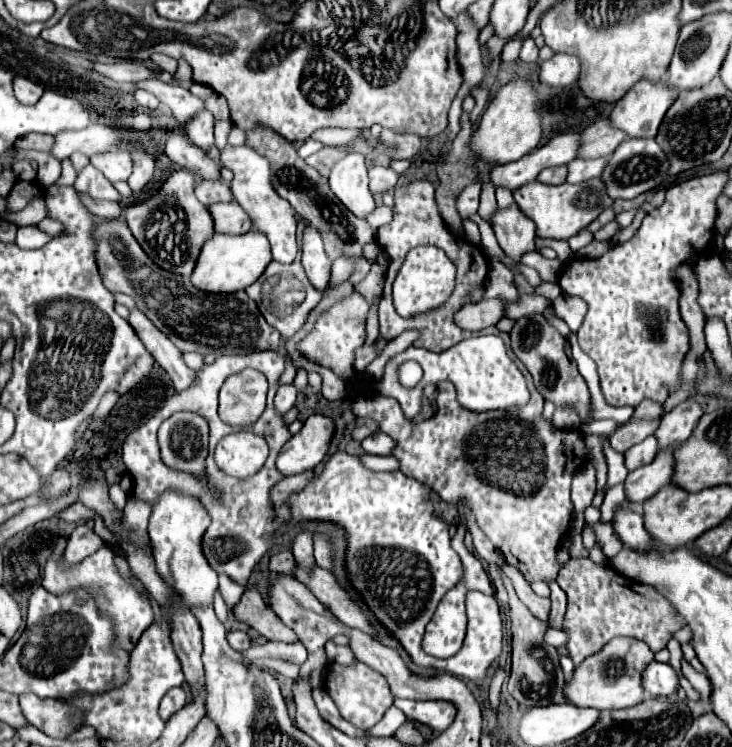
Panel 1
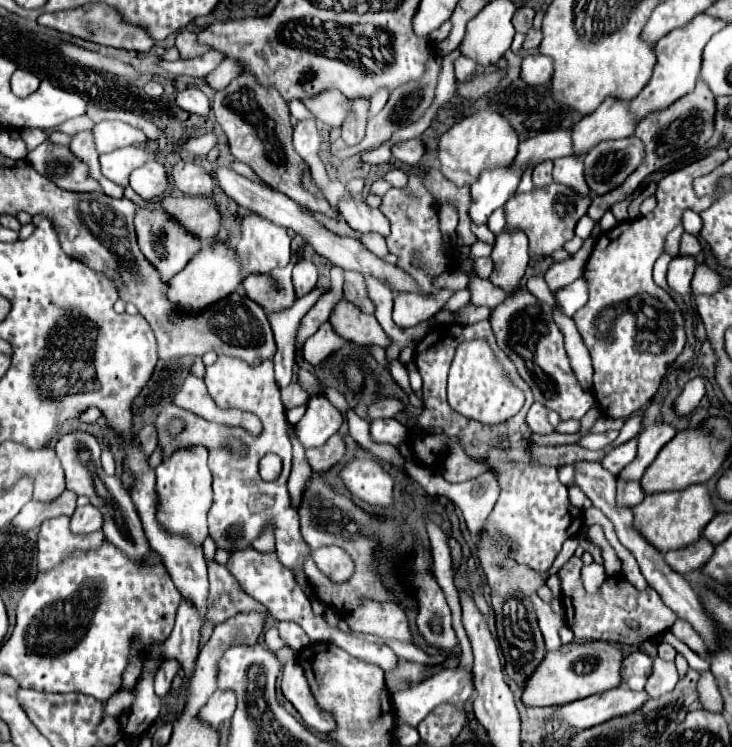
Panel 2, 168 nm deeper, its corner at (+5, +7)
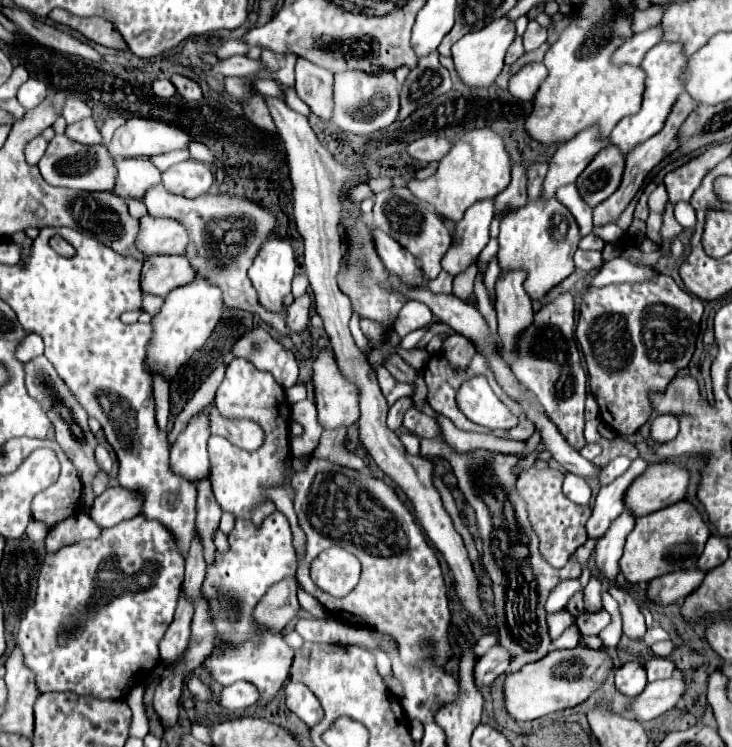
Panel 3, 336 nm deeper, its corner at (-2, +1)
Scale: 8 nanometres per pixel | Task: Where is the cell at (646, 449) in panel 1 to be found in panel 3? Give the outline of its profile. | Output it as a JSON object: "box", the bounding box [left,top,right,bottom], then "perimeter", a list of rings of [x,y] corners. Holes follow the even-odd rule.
{"box":[600,456,632,486],"perimeter":[[[618,456],[618,458],[614,458],[606,468],[602,468],[602,472],[600,472],[600,484],[602,484],[602,486],[604,486],[604,484],[610,484],[610,482],[616,480],[622,472],[626,472],[630,464],[632,464],[632,460],[630,460],[628,456]]]}

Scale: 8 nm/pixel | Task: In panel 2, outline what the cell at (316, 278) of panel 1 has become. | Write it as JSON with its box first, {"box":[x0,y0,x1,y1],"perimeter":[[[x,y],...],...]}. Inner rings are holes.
{"box":[293,260,317,298],"perimeter":[[[303,260],[295,264],[293,268],[293,288],[295,288],[295,298],[301,298],[309,294],[315,288],[317,282],[317,268],[313,262]]]}

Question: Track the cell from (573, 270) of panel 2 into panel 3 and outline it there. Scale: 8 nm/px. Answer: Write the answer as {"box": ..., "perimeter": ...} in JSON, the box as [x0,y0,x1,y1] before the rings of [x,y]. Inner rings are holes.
{"box":[510,292,588,450],"perimeter":[[[570,292],[560,294],[556,300],[544,304],[534,314],[534,322],[524,332],[520,332],[514,344],[510,366],[516,374],[516,380],[536,394],[540,404],[546,408],[546,414],[568,440],[568,444],[574,448],[578,446],[576,450],[580,450],[586,444],[582,432],[588,374],[580,364],[580,352],[574,338],[574,296]]]}

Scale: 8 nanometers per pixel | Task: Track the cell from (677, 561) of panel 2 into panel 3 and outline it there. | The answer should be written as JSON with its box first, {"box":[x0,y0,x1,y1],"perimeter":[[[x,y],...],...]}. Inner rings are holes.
{"box":[648,568,704,604],"perimeter":[[[698,568],[690,570],[676,570],[672,574],[664,574],[656,580],[650,582],[648,586],[648,598],[656,600],[660,604],[672,604],[672,602],[682,602],[700,582],[704,580],[704,572]]]}

